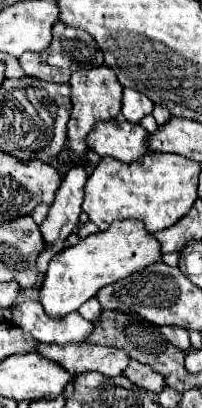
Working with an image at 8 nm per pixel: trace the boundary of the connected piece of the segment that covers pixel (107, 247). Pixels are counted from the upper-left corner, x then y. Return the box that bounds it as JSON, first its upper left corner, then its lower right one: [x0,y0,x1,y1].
[39,221,159,317]

